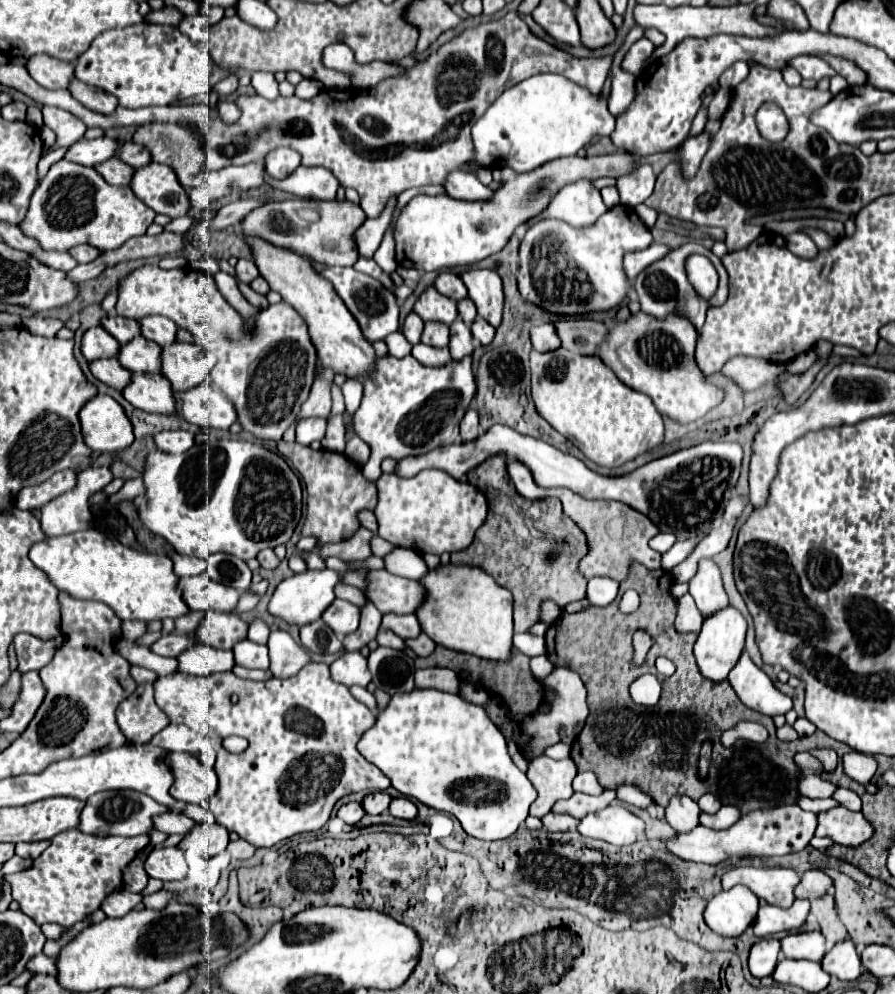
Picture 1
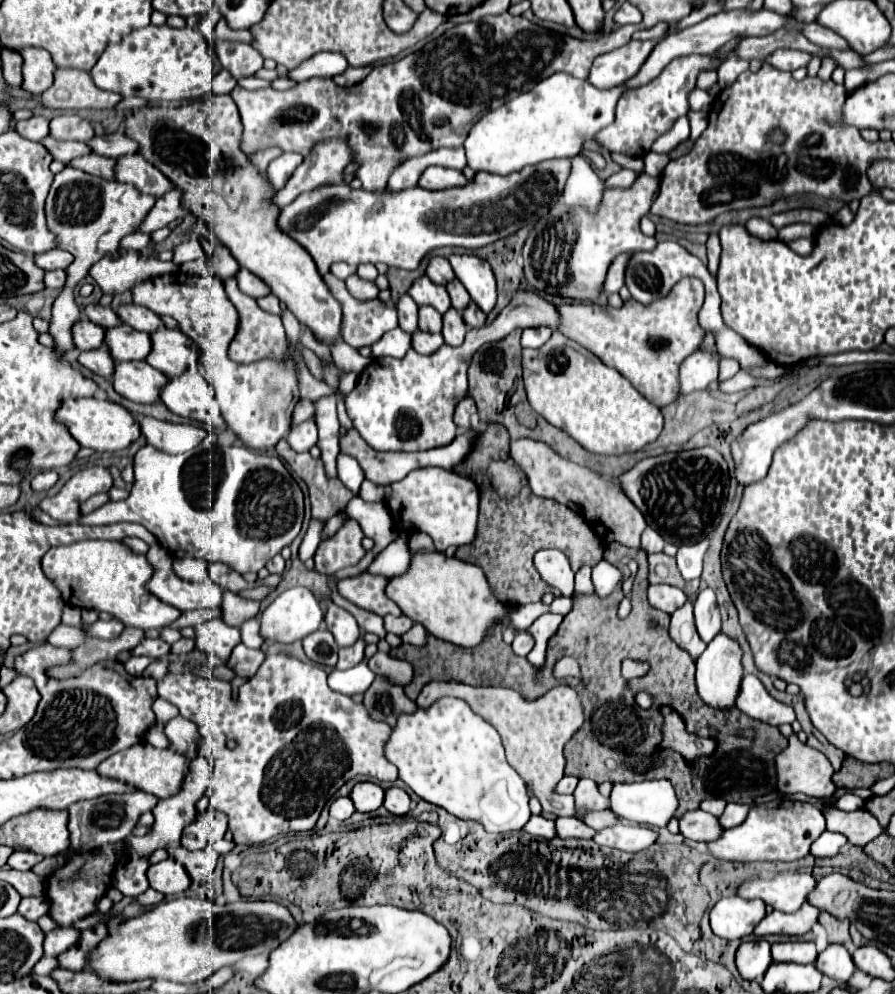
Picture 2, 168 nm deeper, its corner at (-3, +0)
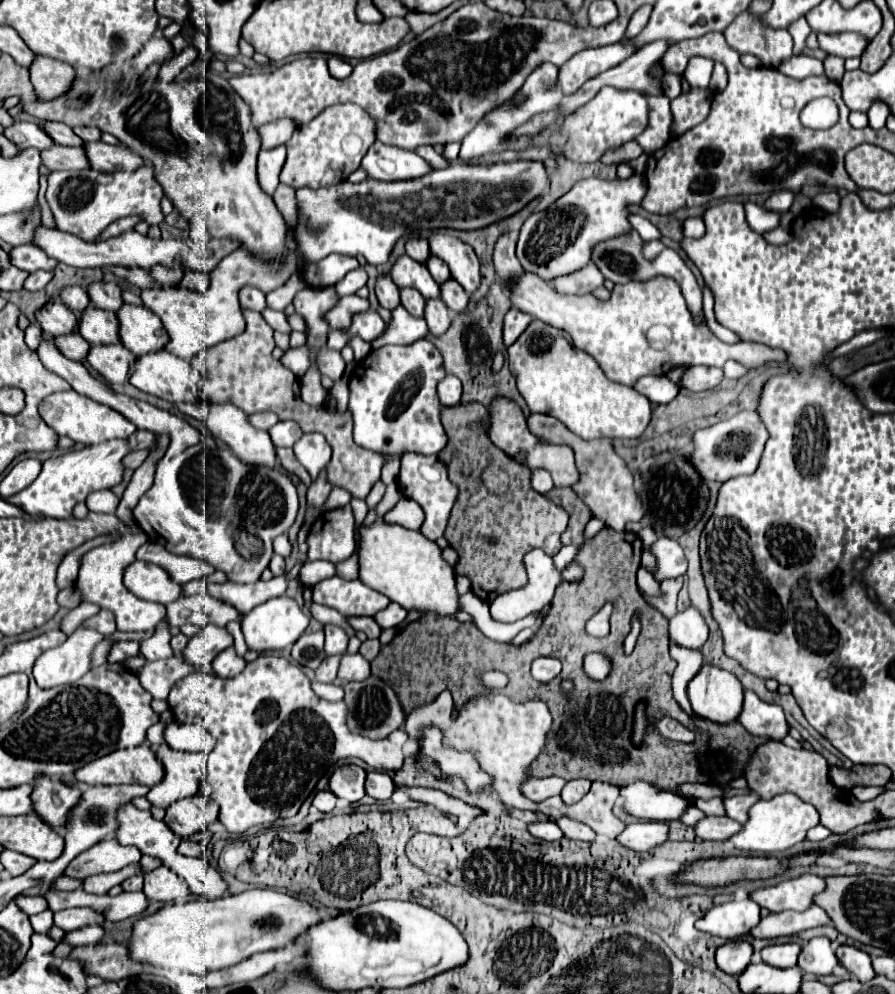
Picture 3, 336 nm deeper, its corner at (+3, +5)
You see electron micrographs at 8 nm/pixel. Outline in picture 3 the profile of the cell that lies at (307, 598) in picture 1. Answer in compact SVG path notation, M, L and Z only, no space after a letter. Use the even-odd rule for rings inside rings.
M280 596L280 598L272 598L268 602L256 606L252 612L248 612L242 618L242 634L244 634L248 650L256 650L256 652L284 650L300 638L300 634L308 628L308 622L310 622L310 618L304 616L302 608L292 598Z

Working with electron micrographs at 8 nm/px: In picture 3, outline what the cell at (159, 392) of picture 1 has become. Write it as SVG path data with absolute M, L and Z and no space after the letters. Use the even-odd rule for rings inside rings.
M96 344L90 346L90 352L86 356L88 364L98 370L108 382L124 384L128 382L130 362L136 358L132 352L128 352L122 344Z

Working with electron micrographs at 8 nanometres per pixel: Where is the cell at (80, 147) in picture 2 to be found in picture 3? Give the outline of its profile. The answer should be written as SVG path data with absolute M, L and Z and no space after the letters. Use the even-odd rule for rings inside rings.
M14 122L4 130L4 136L14 142L18 148L36 148L44 150L52 146L52 140L48 140L48 134L34 122Z

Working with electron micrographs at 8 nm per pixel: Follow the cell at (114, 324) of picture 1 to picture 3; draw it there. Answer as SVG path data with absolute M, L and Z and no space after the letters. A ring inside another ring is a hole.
M64 286L64 288L60 290L60 300L62 300L74 314L78 314L78 312L82 312L84 308L90 306L90 298L88 298L86 290L80 288L80 286Z

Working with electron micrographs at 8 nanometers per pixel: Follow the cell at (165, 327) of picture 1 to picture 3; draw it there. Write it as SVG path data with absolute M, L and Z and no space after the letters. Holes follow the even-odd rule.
M94 282L88 286L88 296L90 296L90 304L102 310L112 310L116 312L116 308L120 308L122 294L120 294L120 286L114 282Z

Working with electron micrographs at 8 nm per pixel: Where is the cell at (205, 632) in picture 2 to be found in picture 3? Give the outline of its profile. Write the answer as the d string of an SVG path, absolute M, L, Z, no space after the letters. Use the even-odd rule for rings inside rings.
M208 624L194 638L188 640L186 648L182 650L182 658L192 666L202 668L230 646L232 646L232 636L224 628Z

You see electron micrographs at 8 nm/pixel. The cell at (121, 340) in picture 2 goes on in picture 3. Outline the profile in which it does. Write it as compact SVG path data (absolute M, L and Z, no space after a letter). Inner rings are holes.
M86 308L78 316L78 332L90 344L116 344L118 340L118 320L114 312L100 308Z

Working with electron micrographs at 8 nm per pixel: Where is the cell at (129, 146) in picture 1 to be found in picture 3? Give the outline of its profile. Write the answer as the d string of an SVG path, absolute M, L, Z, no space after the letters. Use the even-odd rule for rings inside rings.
M44 122L42 124L42 130L56 142L56 144L62 144L62 146L82 146L84 140L80 140L70 126L66 124L60 124L60 122Z

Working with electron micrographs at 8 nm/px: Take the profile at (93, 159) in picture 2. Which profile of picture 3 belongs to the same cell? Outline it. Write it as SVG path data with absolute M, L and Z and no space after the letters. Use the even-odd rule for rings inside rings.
M50 146L40 152L42 164L48 170L80 170L88 168L88 158L84 156L82 148L70 148L70 146Z

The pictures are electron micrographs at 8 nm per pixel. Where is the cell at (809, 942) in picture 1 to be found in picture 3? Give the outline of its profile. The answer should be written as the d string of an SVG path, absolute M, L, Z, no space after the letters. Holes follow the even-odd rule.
M788 942L788 944L776 944L776 946L766 946L760 956L762 956L762 962L774 966L774 968L792 968L796 966L796 960L798 960L798 954L800 954L800 946L794 944L794 942Z

